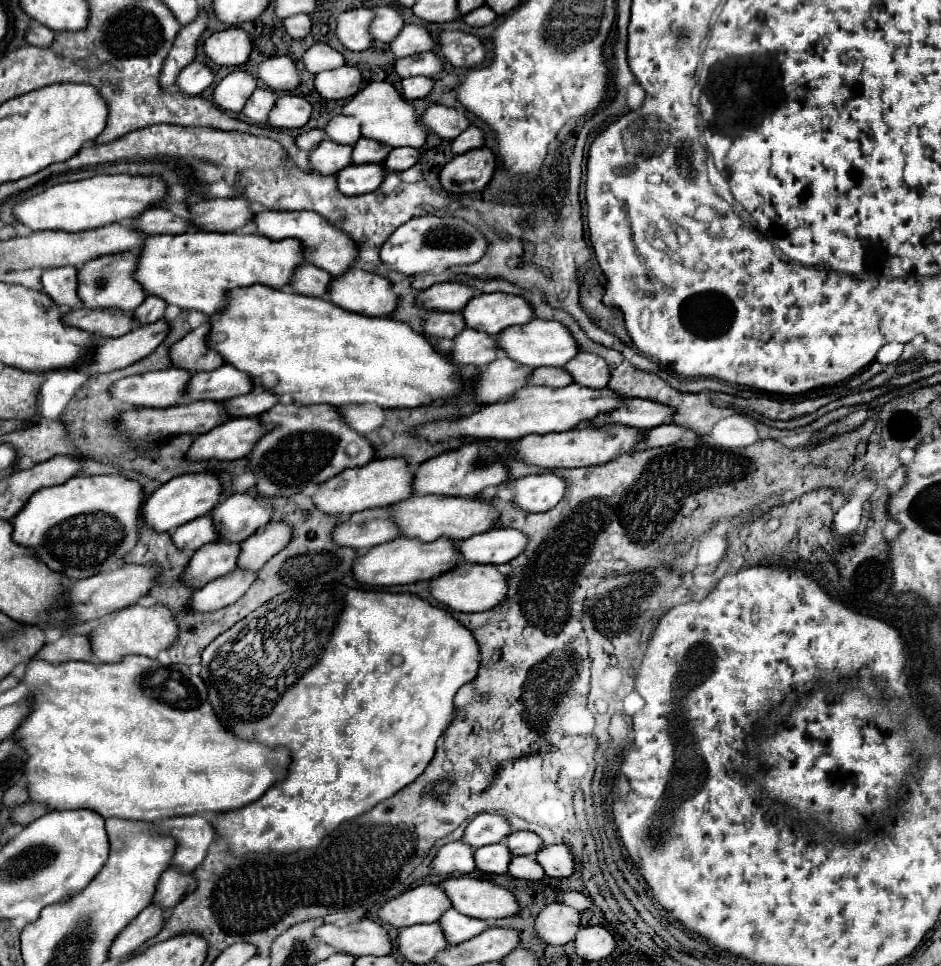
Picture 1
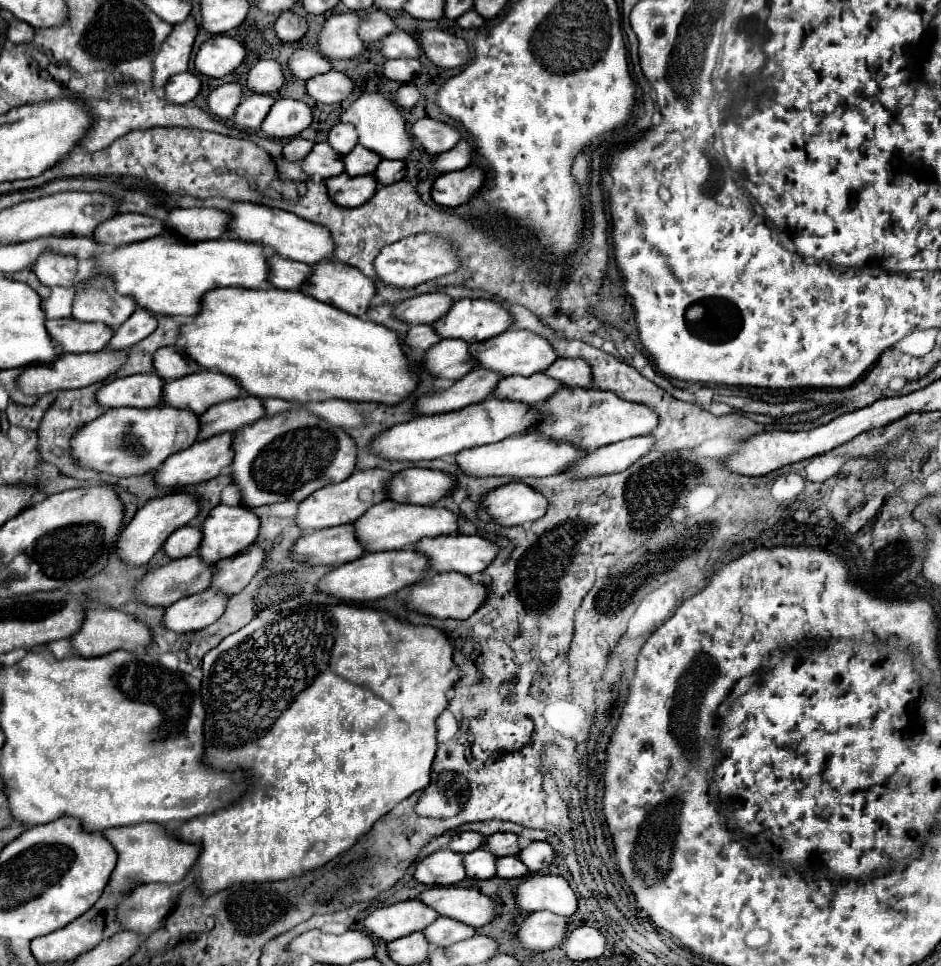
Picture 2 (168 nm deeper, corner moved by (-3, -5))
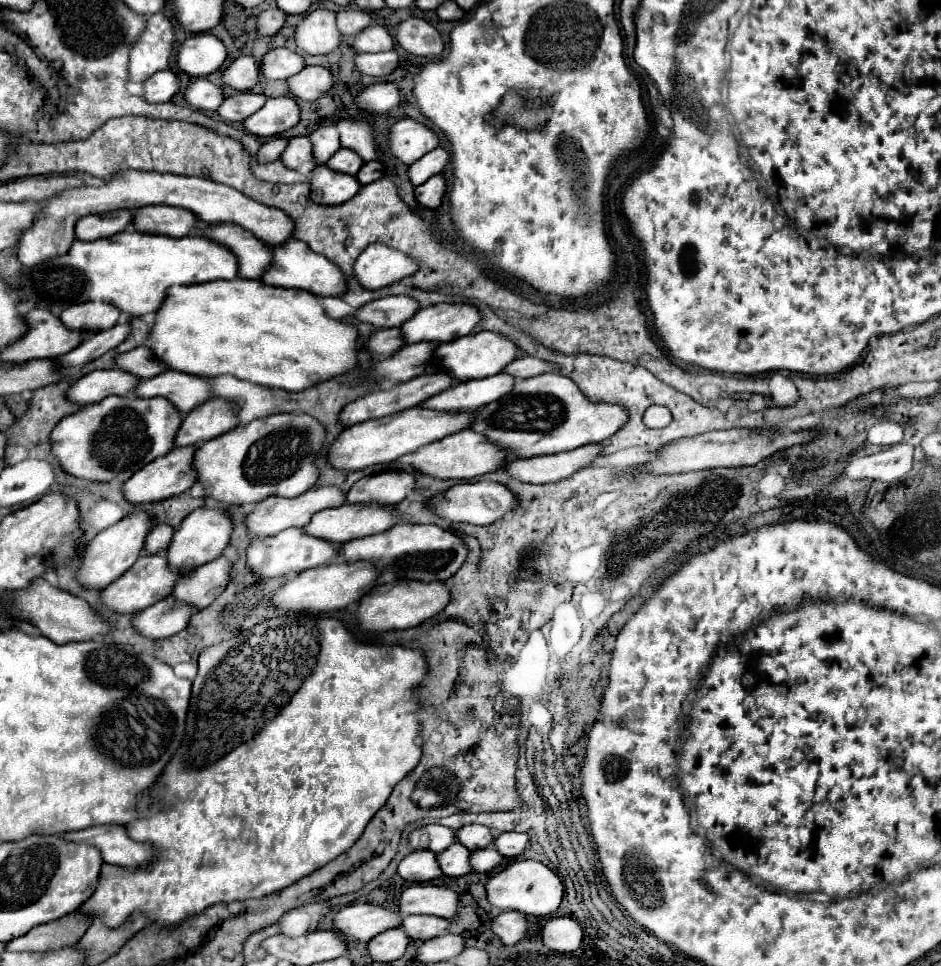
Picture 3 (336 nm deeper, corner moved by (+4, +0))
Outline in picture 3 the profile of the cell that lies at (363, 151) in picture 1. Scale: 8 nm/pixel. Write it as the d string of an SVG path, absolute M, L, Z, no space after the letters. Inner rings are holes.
M341 148L341 150L337 150L337 152L329 158L327 166L329 166L331 170L335 170L335 172L355 176L355 174L359 172L359 168L363 166L363 160L361 160L355 152L351 152L351 150L347 150L347 148Z

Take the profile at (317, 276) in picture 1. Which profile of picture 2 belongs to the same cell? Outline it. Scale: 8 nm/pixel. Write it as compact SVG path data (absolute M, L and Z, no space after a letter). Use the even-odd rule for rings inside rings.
M278 255L268 259L270 263L270 283L278 289L302 289L306 281L310 279L310 265L302 265L298 261L282 259Z

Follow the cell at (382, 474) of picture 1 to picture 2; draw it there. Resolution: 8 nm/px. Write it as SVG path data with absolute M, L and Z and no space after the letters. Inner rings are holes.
M386 469L354 471L346 481L326 485L314 491L308 499L304 499L296 513L296 523L304 529L324 529L324 527L354 523L358 517L362 517L362 513L366 513L366 509L370 509L376 503L382 503L382 499L388 499L390 479L392 479L392 473Z

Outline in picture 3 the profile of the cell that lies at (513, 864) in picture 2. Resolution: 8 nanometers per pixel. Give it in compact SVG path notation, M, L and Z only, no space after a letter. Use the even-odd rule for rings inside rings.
M491 846L471 852L471 868L473 868L473 872L491 872L501 862L503 862L503 856Z

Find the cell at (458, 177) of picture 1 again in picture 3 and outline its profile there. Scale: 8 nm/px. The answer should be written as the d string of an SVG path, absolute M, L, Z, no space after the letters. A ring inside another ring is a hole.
M441 174L429 178L425 184L415 188L415 198L423 208L437 208L445 192L445 178Z

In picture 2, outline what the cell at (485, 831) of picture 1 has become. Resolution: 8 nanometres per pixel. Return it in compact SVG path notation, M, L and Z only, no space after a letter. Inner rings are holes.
M466 831L466 833L458 833L452 837L450 841L450 849L456 851L456 853L470 853L470 851L476 851L476 849L482 849L484 847L484 841L486 841L486 835L482 833L474 833L474 831Z

